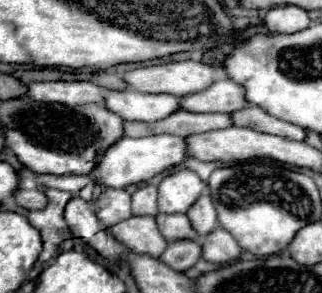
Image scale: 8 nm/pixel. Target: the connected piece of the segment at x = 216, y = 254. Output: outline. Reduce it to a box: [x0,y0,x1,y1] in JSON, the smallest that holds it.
[201,227,241,265]

